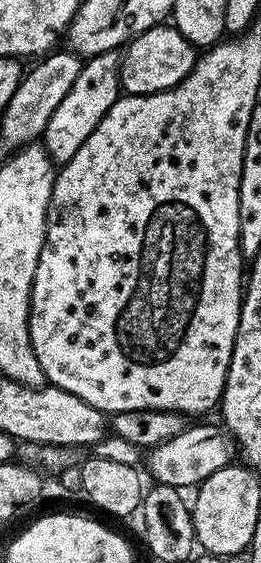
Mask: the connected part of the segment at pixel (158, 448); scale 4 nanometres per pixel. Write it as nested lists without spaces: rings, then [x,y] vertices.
[[[190,424],[179,435],[175,435],[175,439],[167,439],[167,443],[159,443],[148,450],[143,457],[143,466],[146,469],[144,472],[149,472],[156,484],[188,491],[205,482],[207,475],[215,475],[215,471],[234,464],[234,461],[233,439],[220,424]]]

